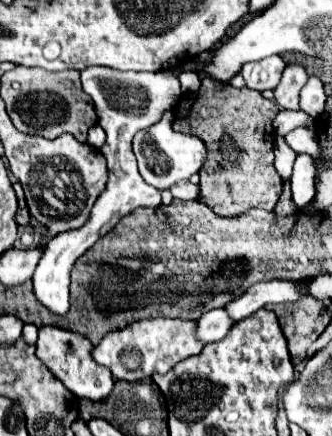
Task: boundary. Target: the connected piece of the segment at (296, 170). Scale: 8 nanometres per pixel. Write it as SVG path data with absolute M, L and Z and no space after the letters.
M297 155L291 175L291 189L299 207L307 205L315 197L315 163L310 155Z

